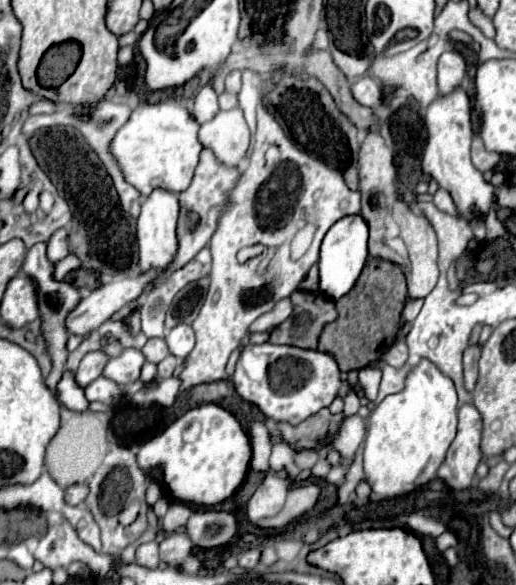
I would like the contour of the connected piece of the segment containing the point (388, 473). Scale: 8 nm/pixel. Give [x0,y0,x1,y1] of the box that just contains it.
[363,360,457,498]

